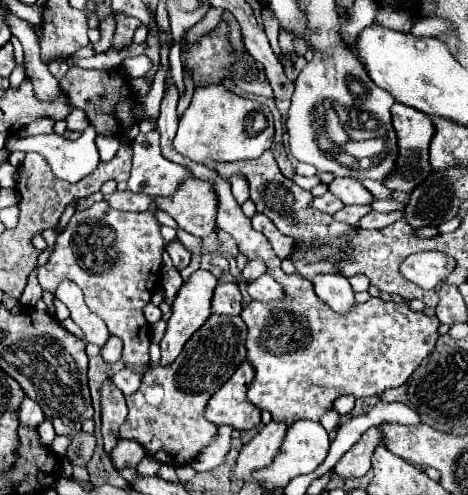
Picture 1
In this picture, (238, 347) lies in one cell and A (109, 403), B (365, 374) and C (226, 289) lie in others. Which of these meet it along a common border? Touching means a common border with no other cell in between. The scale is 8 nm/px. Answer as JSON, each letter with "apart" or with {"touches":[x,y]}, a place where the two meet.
{"A":{"touches":[126,415]},"B":{"touches":[246,336]},"C":{"touches":[226,314]}}

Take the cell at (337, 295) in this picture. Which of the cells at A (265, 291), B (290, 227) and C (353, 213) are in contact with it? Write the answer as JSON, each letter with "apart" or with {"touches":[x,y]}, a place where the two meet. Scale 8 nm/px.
{"A":"apart","B":{"touches":[326,273]},"C":"apart"}

